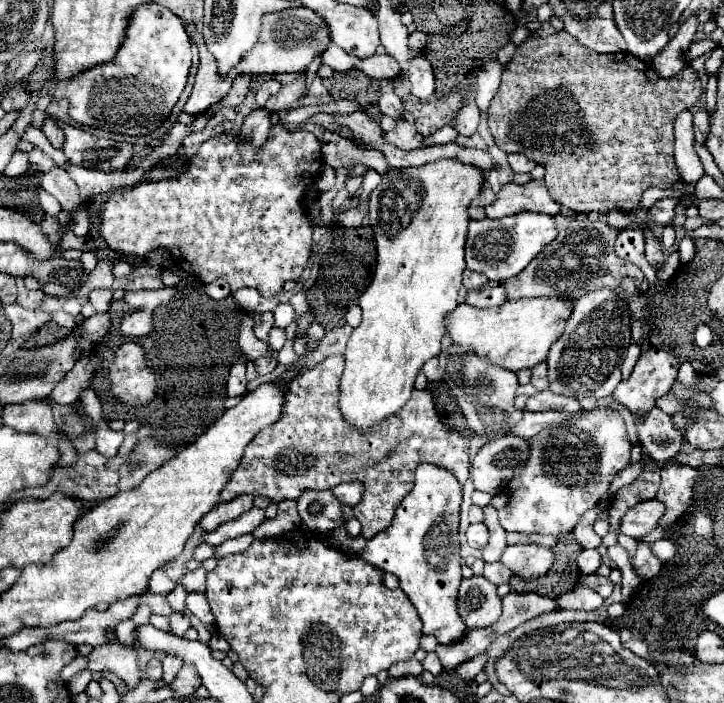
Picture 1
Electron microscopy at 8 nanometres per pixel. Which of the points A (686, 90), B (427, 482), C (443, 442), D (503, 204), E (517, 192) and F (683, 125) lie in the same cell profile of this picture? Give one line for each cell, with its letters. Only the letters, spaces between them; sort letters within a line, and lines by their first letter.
A
B
C
D E
F

